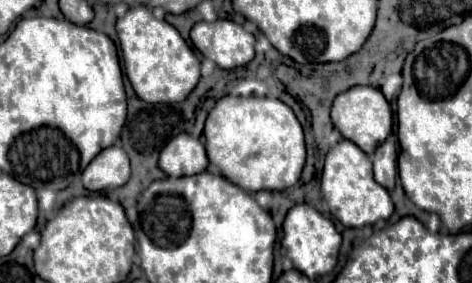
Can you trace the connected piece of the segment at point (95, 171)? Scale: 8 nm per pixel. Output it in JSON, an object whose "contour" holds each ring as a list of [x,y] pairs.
{"contour":[[[121,147],[103,149],[83,171],[83,185],[89,191],[121,187],[129,181],[129,157]]]}

